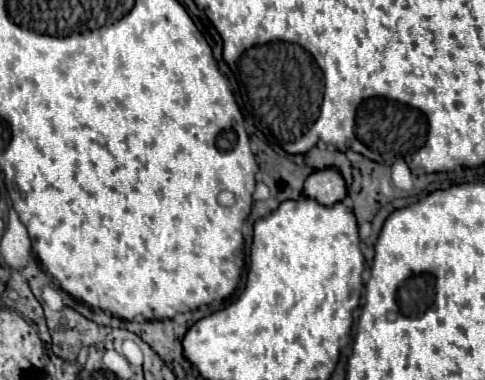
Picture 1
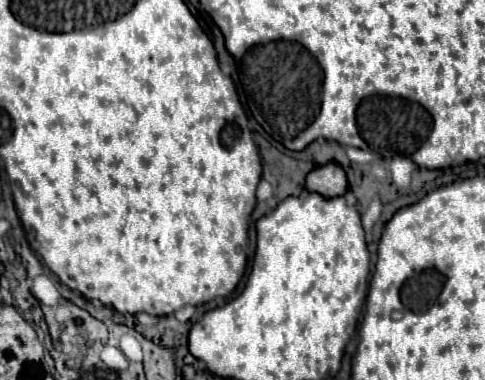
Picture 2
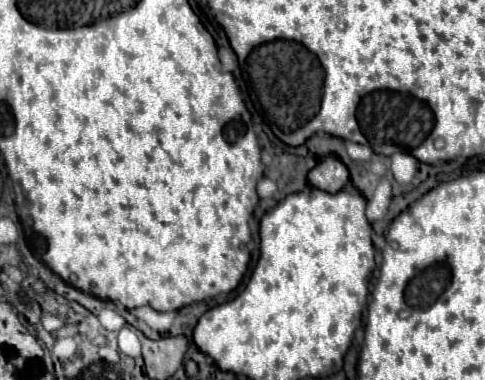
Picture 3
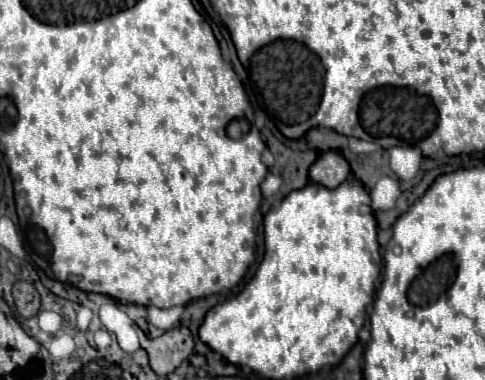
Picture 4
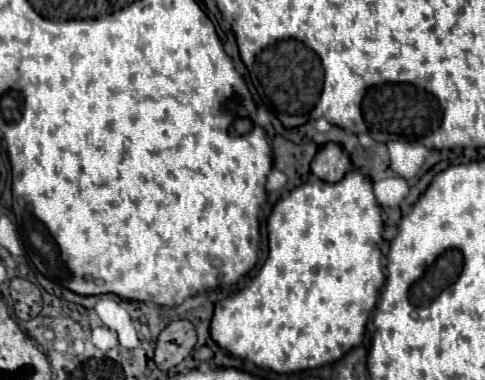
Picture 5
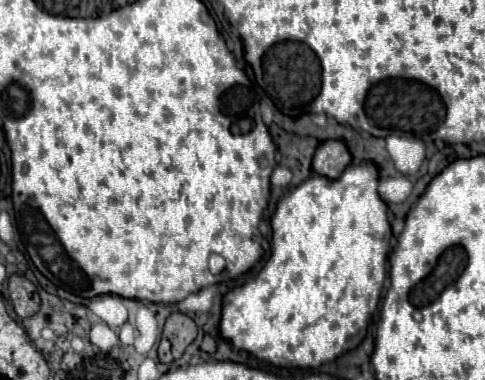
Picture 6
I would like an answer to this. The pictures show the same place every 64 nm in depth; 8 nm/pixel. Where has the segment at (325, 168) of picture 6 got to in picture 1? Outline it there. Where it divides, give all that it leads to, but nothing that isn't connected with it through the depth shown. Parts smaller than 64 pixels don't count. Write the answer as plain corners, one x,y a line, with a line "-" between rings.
326,168
312,172
304,182
304,196
322,206
334,206
346,198
346,186
338,170

